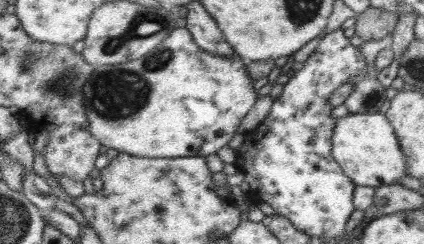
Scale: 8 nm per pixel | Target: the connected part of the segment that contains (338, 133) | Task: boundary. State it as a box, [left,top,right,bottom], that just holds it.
[332,114,408,188]

